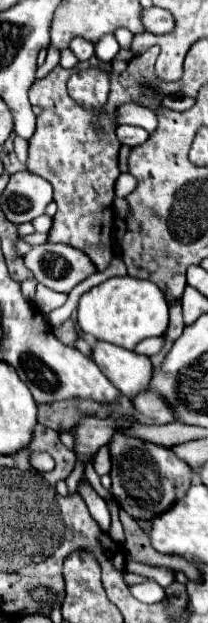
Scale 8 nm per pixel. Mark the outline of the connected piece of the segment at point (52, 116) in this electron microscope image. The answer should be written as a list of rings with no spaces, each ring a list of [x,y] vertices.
[[[149,47],[145,53],[135,55],[125,73],[115,75],[109,69],[109,81],[111,81],[111,91],[109,91],[109,99],[105,105],[105,115],[103,117],[95,117],[91,111],[85,111],[81,105],[77,105],[69,95],[67,95],[67,79],[83,69],[99,68],[105,71],[108,63],[102,62],[97,57],[89,59],[89,61],[79,62],[71,69],[63,69],[61,65],[57,65],[47,77],[39,79],[33,83],[33,89],[29,89],[29,101],[31,105],[41,107],[43,111],[37,115],[37,129],[33,133],[33,137],[29,139],[29,161],[27,161],[27,169],[31,173],[41,175],[43,179],[47,179],[53,185],[53,201],[57,203],[57,213],[53,217],[53,225],[49,229],[49,243],[65,243],[71,245],[75,249],[81,249],[85,255],[89,255],[89,259],[95,263],[97,271],[105,271],[111,265],[113,259],[113,239],[111,239],[111,231],[113,231],[113,201],[115,201],[115,181],[119,177],[119,149],[121,143],[115,135],[117,129],[117,109],[125,103],[139,103],[143,105],[143,95],[141,95],[141,81],[145,79],[153,79],[153,65],[155,59],[159,55],[159,47]]]

